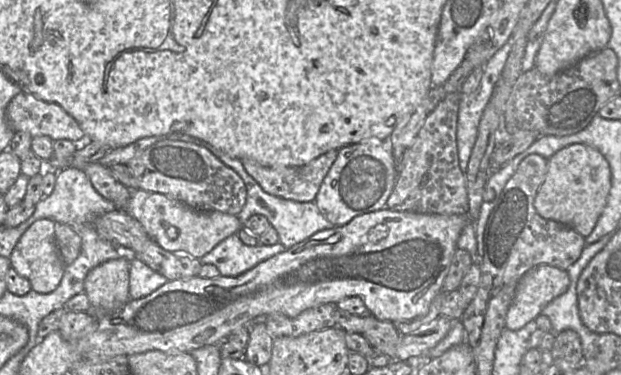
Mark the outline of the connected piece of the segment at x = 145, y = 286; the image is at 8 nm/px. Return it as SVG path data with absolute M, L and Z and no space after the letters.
M138 258L129 261L129 290L131 299L145 297L162 285L168 279L150 268Z

